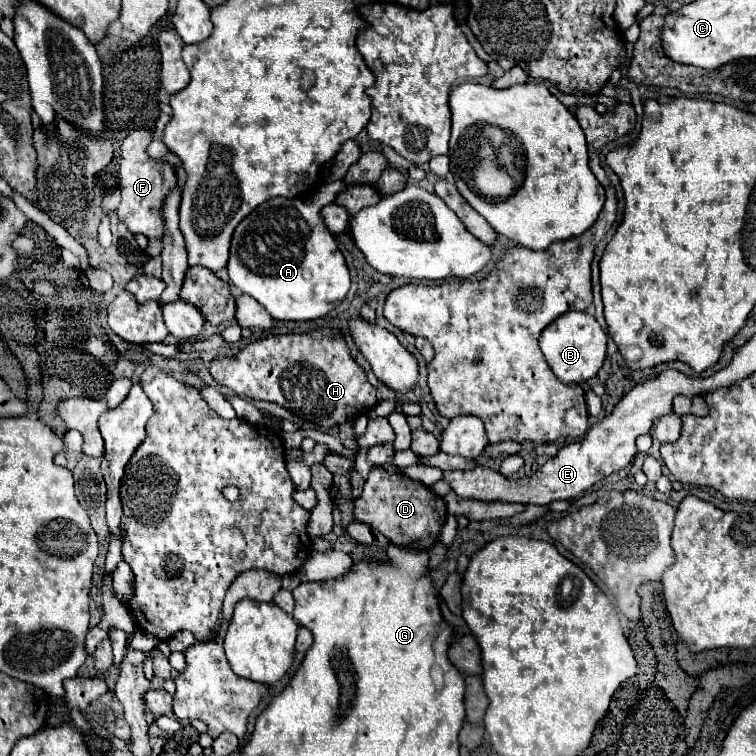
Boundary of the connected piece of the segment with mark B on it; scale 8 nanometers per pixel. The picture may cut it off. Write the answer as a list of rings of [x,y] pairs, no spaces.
[[[569,311],[557,317],[539,337],[539,347],[563,383],[583,383],[597,375],[607,355],[607,333],[601,329],[597,319],[585,311]]]

